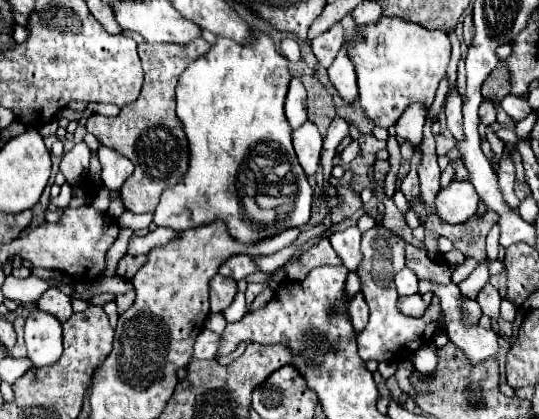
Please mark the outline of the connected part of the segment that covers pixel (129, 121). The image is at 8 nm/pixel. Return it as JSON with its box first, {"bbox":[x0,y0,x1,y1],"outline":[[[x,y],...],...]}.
{"bbox":[87,38,209,214],"outline":[[[195,38],[189,44],[147,44],[141,42],[139,48],[139,58],[143,62],[143,72],[145,72],[145,82],[143,82],[143,90],[139,94],[139,98],[133,104],[127,104],[121,108],[119,116],[101,116],[101,114],[93,114],[87,122],[87,130],[105,146],[117,150],[119,154],[127,156],[133,164],[135,164],[135,172],[131,174],[131,178],[127,178],[127,182],[123,184],[121,192],[123,192],[123,202],[127,202],[127,210],[135,212],[135,214],[145,214],[145,212],[153,212],[159,204],[159,198],[163,194],[165,188],[171,188],[173,184],[179,184],[189,168],[189,142],[183,130],[181,120],[175,114],[175,86],[177,86],[177,78],[179,74],[187,68],[189,62],[193,62],[195,58],[203,56],[203,52],[209,50],[209,44],[203,38]]]}

